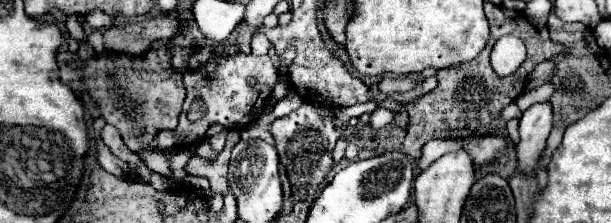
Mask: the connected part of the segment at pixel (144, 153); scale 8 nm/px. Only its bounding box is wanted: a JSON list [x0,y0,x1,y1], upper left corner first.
[136,149,174,183]

